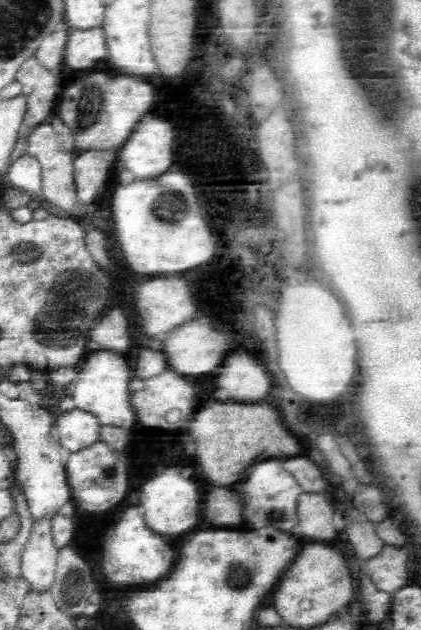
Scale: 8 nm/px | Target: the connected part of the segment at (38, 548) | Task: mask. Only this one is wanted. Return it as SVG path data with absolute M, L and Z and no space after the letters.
M42 518L33 522L31 538L21 554L21 575L34 592L49 592L54 584L59 550L52 541L51 520Z

